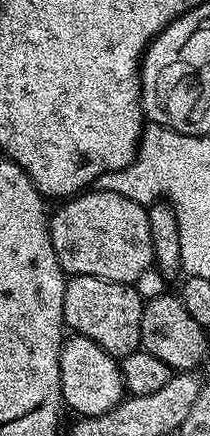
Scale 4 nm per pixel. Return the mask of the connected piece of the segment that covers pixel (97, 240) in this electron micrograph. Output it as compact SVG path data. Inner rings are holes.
M86 190L66 198L57 212L49 215L49 236L51 245L61 263L62 271L70 276L90 275L106 279L112 283L136 284L137 278L148 267L154 266L153 246L151 245L151 225L148 210L131 197L123 197L114 191Z

